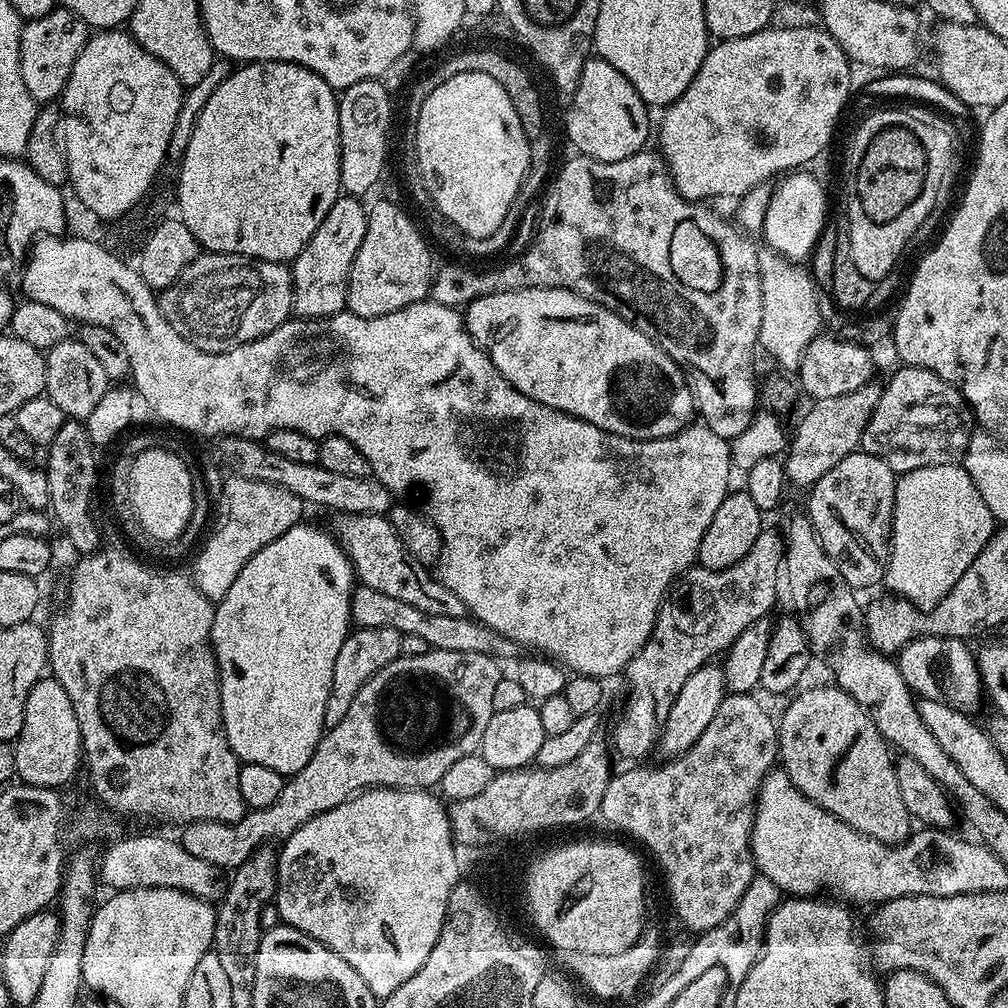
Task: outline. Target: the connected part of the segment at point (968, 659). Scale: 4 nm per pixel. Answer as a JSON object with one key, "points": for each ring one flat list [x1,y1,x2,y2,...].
{"points":[[922,634,917,640,911,640,898,653,900,673,906,686,917,697,926,700,943,698,953,708,973,710,982,700,980,671,976,665,976,652,958,638]]}

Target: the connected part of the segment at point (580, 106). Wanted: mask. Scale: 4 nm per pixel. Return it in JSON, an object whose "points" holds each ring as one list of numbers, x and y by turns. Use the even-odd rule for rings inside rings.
{"points":[[590,58,582,66,582,78,576,87,576,93,563,113,564,128,568,131,569,142,577,148,575,151,579,155,602,162,618,162,622,158,630,158,630,154,645,151,647,144,644,143,648,140,648,112,649,105,644,103,638,90,634,90,634,86,630,86,630,82,626,82,626,78,622,78,622,74,618,74,618,70,610,66,610,62]]}

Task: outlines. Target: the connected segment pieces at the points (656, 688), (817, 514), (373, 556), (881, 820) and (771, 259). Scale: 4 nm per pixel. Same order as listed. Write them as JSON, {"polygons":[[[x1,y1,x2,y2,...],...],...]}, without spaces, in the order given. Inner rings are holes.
{"polygons":[[[761,530,754,546,750,546,750,554,734,566,726,570,710,570,693,566,668,589,667,596,660,604,660,609,654,622,654,630,650,638,634,654,634,658,624,669,623,679,628,679,628,697,624,700,624,709,620,712,620,721,612,728,611,747,624,760,640,762,657,747,660,733,664,730,664,723,670,714,670,706,674,706,674,698,686,686,686,678,694,674,704,664,728,651,731,644,754,622,765,619,768,611,776,604,776,579,782,576,784,562,784,537,779,531,768,532]],[[863,450,851,452,830,474,822,474,822,478,813,484,808,496,806,514,812,519,814,530,834,566,842,570,842,578,853,590,872,588,883,581,888,570,888,553,892,547,892,515,894,514,894,494,898,473,889,466,883,456,875,456]],[[349,512,335,517,334,535,341,548,352,563,355,579,363,587,370,590,382,590,382,594,390,594,390,598,398,598,398,602,406,602,417,610,426,610,426,614,446,614,447,616,465,615,466,609,462,598,454,594,440,579,432,576,429,569,394,534,394,526,390,526,387,515,350,514]],[[835,686,806,688,789,699,793,700,789,702,784,717,778,720,778,760,783,772,803,796,834,814,834,818,846,822,846,826,858,830,858,834,866,834,889,846,905,844,914,831,914,821,902,802,902,793,898,791,896,761,888,741,874,726,868,711,854,702,848,692]],[[771,250,760,252,762,282,762,322,758,325,758,344,784,368,799,369,802,354,815,336,821,335,822,325,818,302,810,302,814,290,812,273,807,267,789,262]]]}

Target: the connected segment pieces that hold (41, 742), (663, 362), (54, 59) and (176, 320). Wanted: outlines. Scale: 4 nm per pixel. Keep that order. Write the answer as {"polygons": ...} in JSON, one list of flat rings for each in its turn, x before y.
{"polygons":[[[41,678,30,690,26,700,26,710,22,720,22,730,14,741,16,749,16,775,21,781,35,788,63,789,63,784,68,784,76,776,76,771,82,768,82,749,84,739,80,736,78,718,74,714,74,706,70,702,70,694,55,678]],[[515,288,505,292,495,292,486,294,482,298,472,300,462,312,464,324,468,328,468,333,474,338,474,342,494,362,494,366,522,394,526,394,534,402,542,406,550,406,559,412,565,412,567,416,573,416,579,420,590,422,610,434,618,434,622,438,631,440,657,440,666,438,680,432,693,423,697,415,696,401,692,398,692,390,688,387,688,378,684,375,684,369,679,368,667,354,661,350,654,341,642,330,638,330,630,322,626,322,617,312,611,312,606,306,594,302,585,296,579,296,577,292,571,292,565,288]],[[56,6,52,12,43,14,27,21,20,30,20,69,22,70,22,82,26,82,26,90,36,99,37,105,48,106,59,101,64,94,64,87,70,78,70,70,74,70,74,62,78,54,84,48,90,35,90,29,82,18,78,18,72,12]],[[205,251,172,285,158,296,160,309,198,350,228,352,234,346,254,342,270,330,278,330,293,315,292,273,288,264,266,262,229,252]]]}

